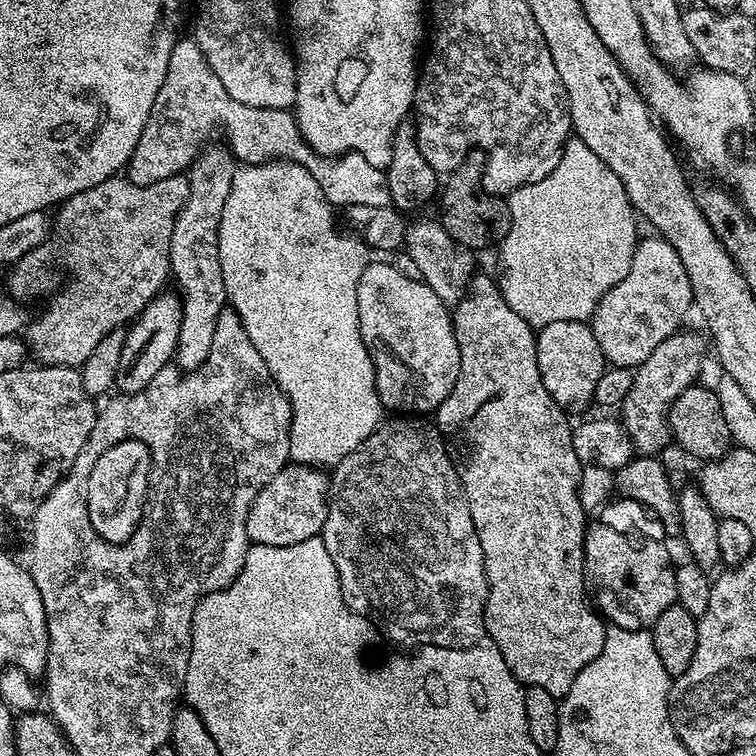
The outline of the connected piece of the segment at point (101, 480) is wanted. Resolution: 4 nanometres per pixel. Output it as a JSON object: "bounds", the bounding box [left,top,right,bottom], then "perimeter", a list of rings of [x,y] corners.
{"bounds":[84,437,154,544],"perimeter":[[[125,437],[115,442],[108,454],[93,462],[84,487],[95,532],[111,544],[124,544],[133,536],[144,514],[154,461],[148,445],[136,437]]]}

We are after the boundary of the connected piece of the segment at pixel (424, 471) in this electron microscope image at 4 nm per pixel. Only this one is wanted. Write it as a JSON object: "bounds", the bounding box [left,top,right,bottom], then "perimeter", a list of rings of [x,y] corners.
{"bounds":[322,418,488,650],"perimeter":[[[388,418],[385,419],[366,438],[366,442],[358,450],[354,450],[342,462],[335,465],[330,476],[330,491],[326,496],[326,511],[324,513],[324,530],[322,539],[324,549],[330,550],[330,558],[334,558],[334,566],[338,570],[340,589],[344,601],[350,611],[357,612],[375,622],[380,631],[393,645],[404,650],[419,650],[421,648],[469,648],[485,639],[484,607],[488,597],[488,579],[484,569],[482,542],[478,542],[474,521],[470,516],[470,507],[464,497],[463,486],[450,455],[449,445],[438,427],[427,424],[424,418]]]}

